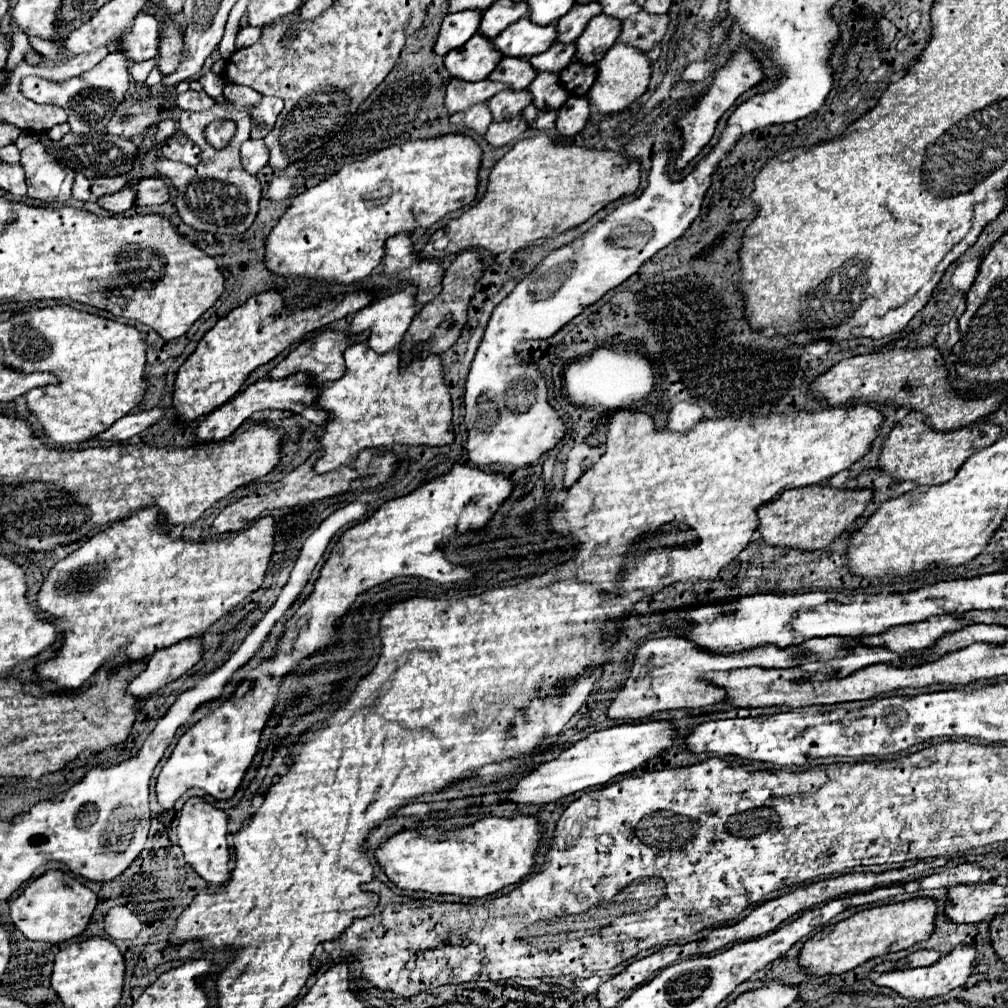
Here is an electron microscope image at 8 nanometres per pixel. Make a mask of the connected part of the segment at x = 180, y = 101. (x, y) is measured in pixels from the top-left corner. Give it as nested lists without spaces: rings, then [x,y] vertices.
[[[186,90],[182,96],[176,98],[176,104],[184,112],[200,112],[200,110],[208,110],[214,104],[214,100],[206,92]]]

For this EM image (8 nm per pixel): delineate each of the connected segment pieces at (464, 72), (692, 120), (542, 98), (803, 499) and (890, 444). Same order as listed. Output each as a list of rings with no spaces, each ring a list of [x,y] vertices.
[[[474,34],[462,48],[456,48],[444,56],[444,66],[452,78],[478,82],[496,68],[500,58],[500,52],[492,48],[490,40]]]
[[[740,48],[730,62],[726,62],[718,72],[716,72],[716,78],[714,78],[714,84],[706,88],[704,92],[704,98],[698,100],[698,104],[686,112],[680,120],[678,120],[678,126],[682,128],[682,134],[684,134],[684,144],[682,144],[682,152],[676,160],[676,170],[680,172],[712,138],[714,134],[714,128],[716,128],[716,122],[720,120],[720,116],[736,102],[736,98],[740,94],[744,94],[748,88],[752,88],[754,84],[758,84],[762,80],[762,70],[760,70],[760,64],[754,60],[754,56],[746,50],[746,48]]]
[[[550,72],[538,74],[526,90],[538,110],[558,110],[560,104],[564,104],[564,100],[568,98],[568,92],[564,92],[564,88],[556,84],[556,74]]]
[[[802,486],[786,490],[778,500],[758,508],[758,532],[768,546],[796,548],[804,552],[822,550],[852,526],[870,498],[872,490],[842,490],[830,486]]]
[[[910,412],[884,438],[882,448],[880,448],[880,458],[878,458],[878,470],[882,474],[894,476],[898,482],[910,480],[914,484],[928,484],[928,486],[940,484],[940,482],[950,480],[968,456],[994,444],[998,440],[998,434],[1000,434],[1000,428],[990,422],[972,424],[972,426],[950,430],[950,432],[942,434],[942,432],[928,428],[922,422],[920,414]]]

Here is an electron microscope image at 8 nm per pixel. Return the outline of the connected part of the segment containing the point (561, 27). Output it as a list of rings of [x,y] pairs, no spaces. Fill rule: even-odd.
[[[598,2],[574,4],[570,8],[570,12],[566,12],[560,20],[556,20],[556,30],[558,30],[556,42],[560,42],[560,44],[572,44],[582,34],[582,30],[590,22],[590,18],[594,18],[600,12],[602,12],[602,8],[600,8]]]

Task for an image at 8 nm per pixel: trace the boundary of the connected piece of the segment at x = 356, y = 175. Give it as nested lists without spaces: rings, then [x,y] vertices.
[[[446,134],[428,140],[384,148],[366,160],[352,162],[322,184],[296,196],[264,244],[264,266],[278,276],[308,278],[310,282],[354,284],[366,278],[384,256],[384,240],[400,232],[430,228],[440,218],[470,204],[476,196],[480,148],[468,136]]]

